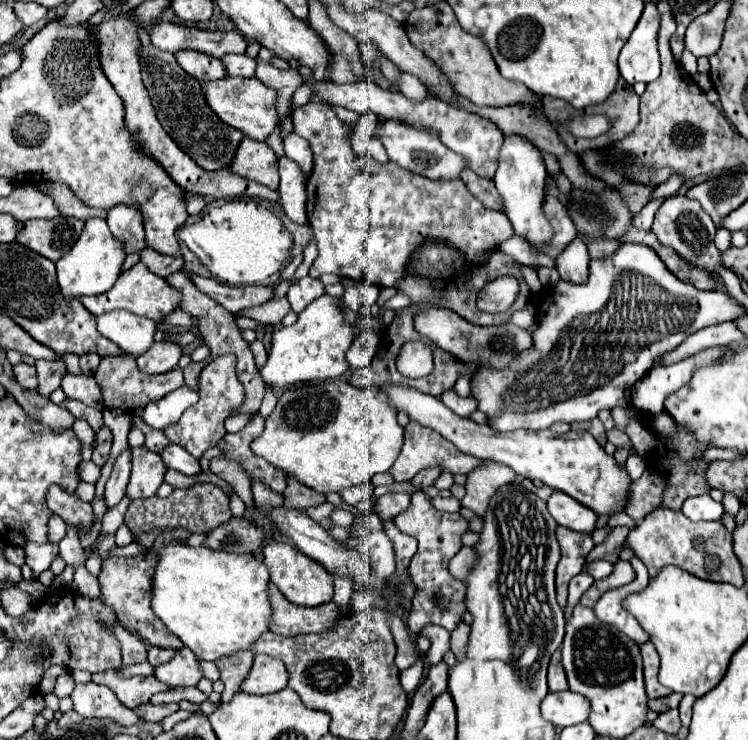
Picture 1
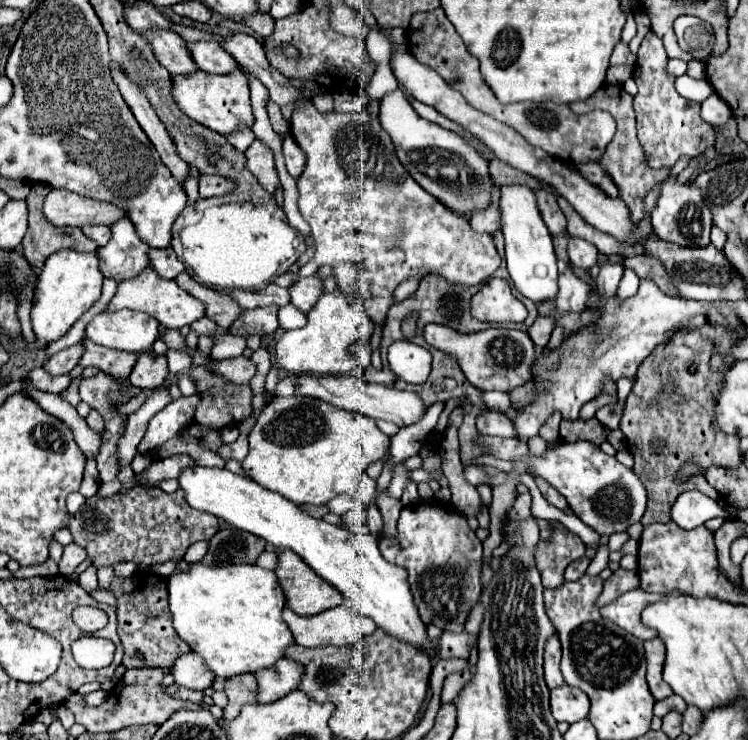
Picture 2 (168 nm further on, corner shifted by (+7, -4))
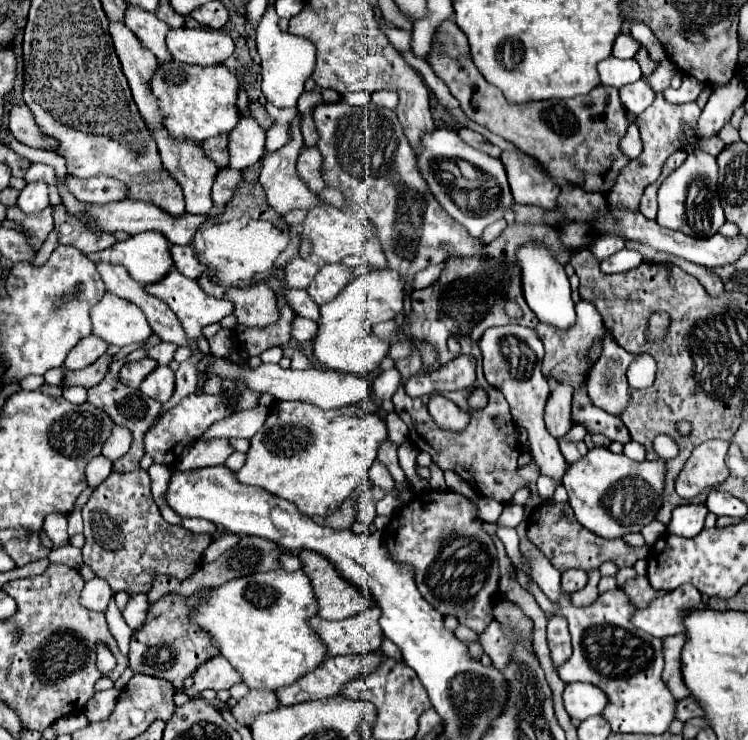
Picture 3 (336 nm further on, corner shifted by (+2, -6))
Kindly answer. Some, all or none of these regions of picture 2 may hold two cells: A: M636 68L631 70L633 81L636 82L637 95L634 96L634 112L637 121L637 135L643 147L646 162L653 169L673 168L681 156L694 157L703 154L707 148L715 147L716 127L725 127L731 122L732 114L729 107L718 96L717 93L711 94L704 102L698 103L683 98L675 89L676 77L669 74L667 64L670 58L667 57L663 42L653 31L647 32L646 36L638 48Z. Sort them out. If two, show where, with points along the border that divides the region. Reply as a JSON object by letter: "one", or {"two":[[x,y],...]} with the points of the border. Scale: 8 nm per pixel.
{"A":{"two":[[700,103],[700,115],[715,127]]}}

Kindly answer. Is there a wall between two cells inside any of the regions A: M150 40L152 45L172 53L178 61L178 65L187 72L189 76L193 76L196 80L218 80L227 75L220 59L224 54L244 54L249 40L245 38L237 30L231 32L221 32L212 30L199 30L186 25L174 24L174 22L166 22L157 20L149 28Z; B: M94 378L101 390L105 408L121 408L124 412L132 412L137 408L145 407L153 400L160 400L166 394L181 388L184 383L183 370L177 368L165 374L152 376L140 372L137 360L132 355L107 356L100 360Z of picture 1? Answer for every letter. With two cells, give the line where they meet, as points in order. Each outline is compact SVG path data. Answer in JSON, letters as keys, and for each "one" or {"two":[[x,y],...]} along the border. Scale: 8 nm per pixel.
{"A":{"two":[[173,53],[179,49],[192,48],[213,55],[218,59]]},"B":"one"}

